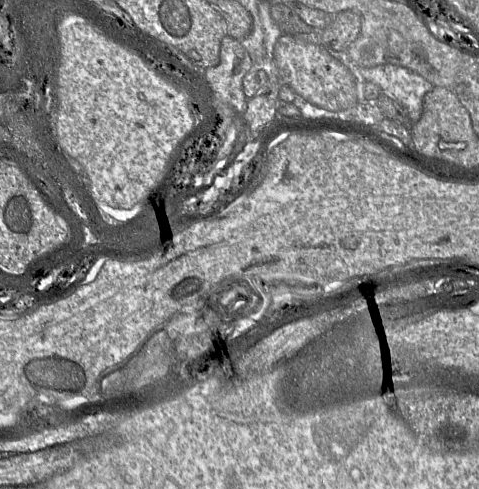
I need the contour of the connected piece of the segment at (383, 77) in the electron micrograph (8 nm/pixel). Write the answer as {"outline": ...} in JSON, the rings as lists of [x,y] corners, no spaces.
{"outline":[[[394,64],[360,68],[361,82],[377,84],[382,94],[398,101],[407,110],[411,125],[420,119],[424,96],[434,88],[418,73]]]}

